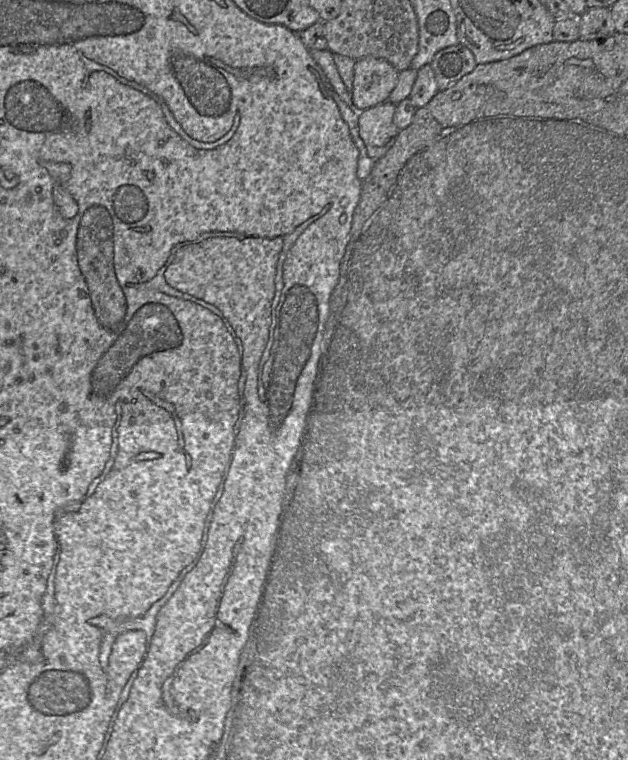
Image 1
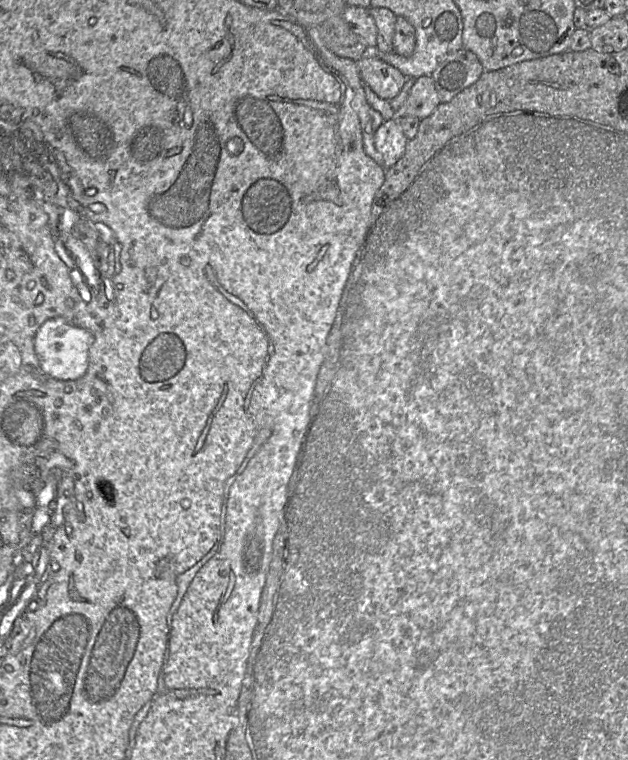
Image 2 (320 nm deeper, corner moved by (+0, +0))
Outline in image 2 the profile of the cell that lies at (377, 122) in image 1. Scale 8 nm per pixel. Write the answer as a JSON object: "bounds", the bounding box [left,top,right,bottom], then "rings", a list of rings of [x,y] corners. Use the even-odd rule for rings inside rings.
{"bounds":[374,116,408,168],"rings":[[[397,116],[385,120],[377,129],[374,139],[375,148],[381,153],[385,168],[393,166],[403,156],[408,141],[397,122]]]}

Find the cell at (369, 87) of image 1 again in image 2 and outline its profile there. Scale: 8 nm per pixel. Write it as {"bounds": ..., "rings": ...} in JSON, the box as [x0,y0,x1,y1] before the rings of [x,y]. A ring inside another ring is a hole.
{"bounds":[357,52,406,101],"rings":[[[367,52],[357,63],[363,83],[378,97],[390,101],[399,94],[406,77],[397,68],[371,52]]]}

